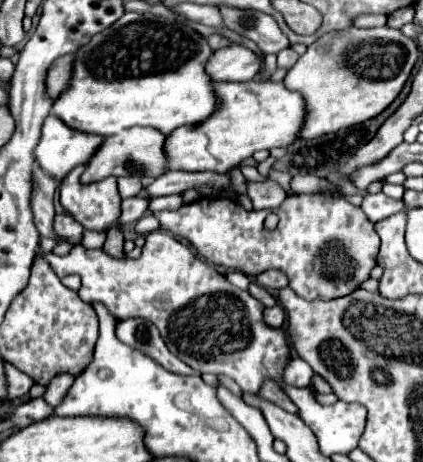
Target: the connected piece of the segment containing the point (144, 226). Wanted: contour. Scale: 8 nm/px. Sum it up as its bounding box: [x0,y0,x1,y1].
[136,214,160,234]

